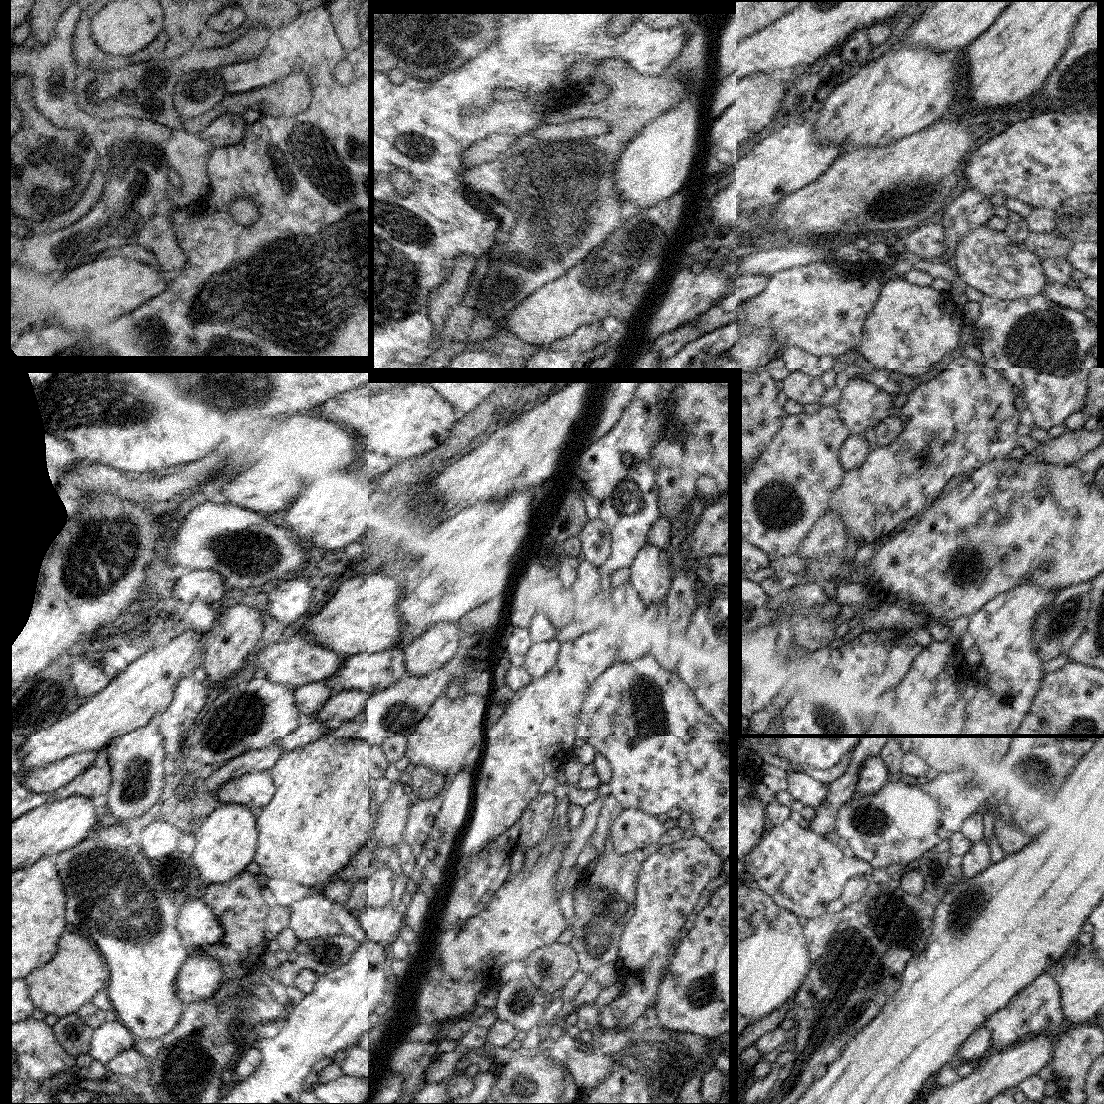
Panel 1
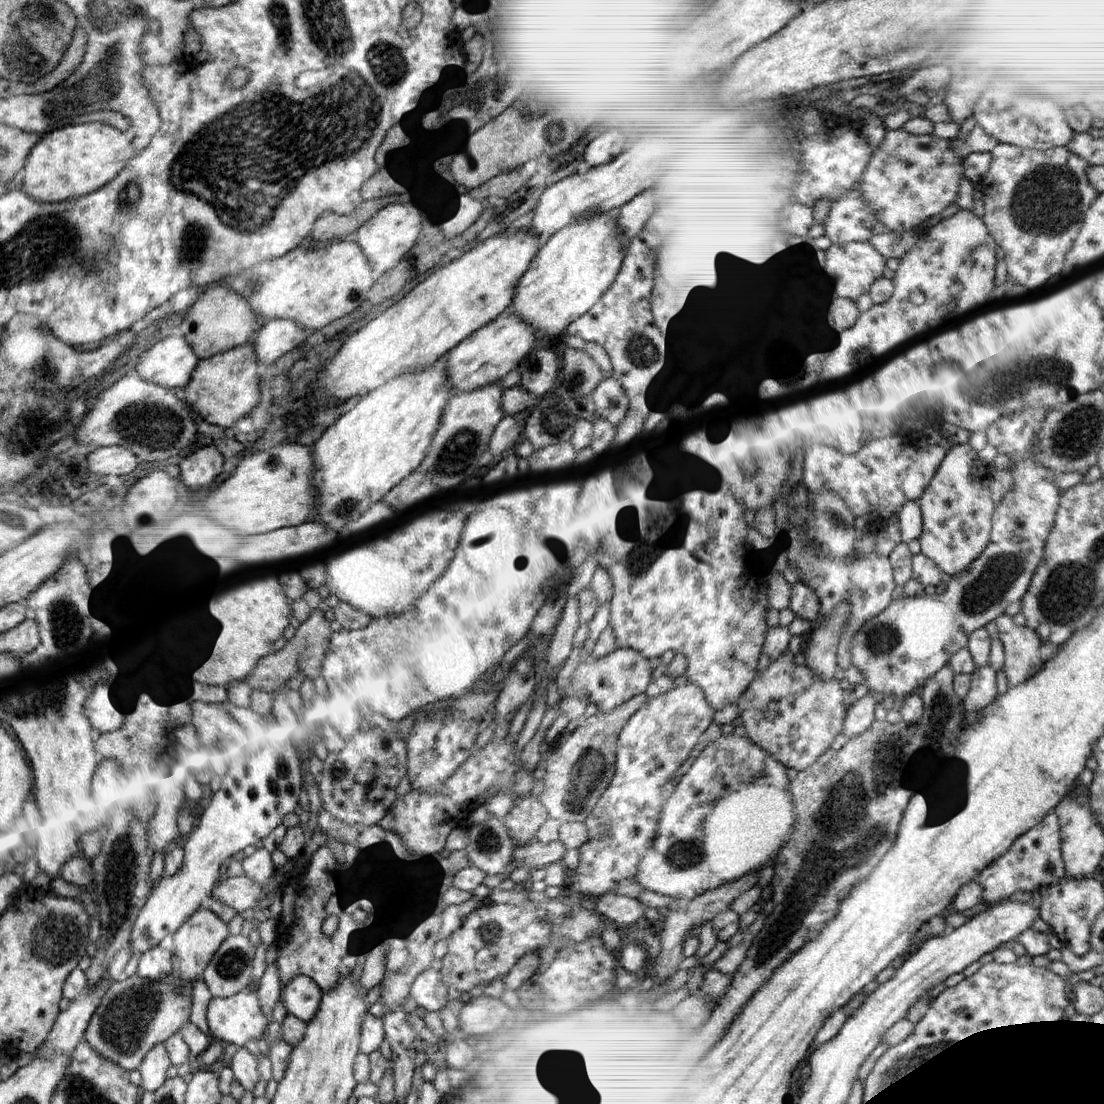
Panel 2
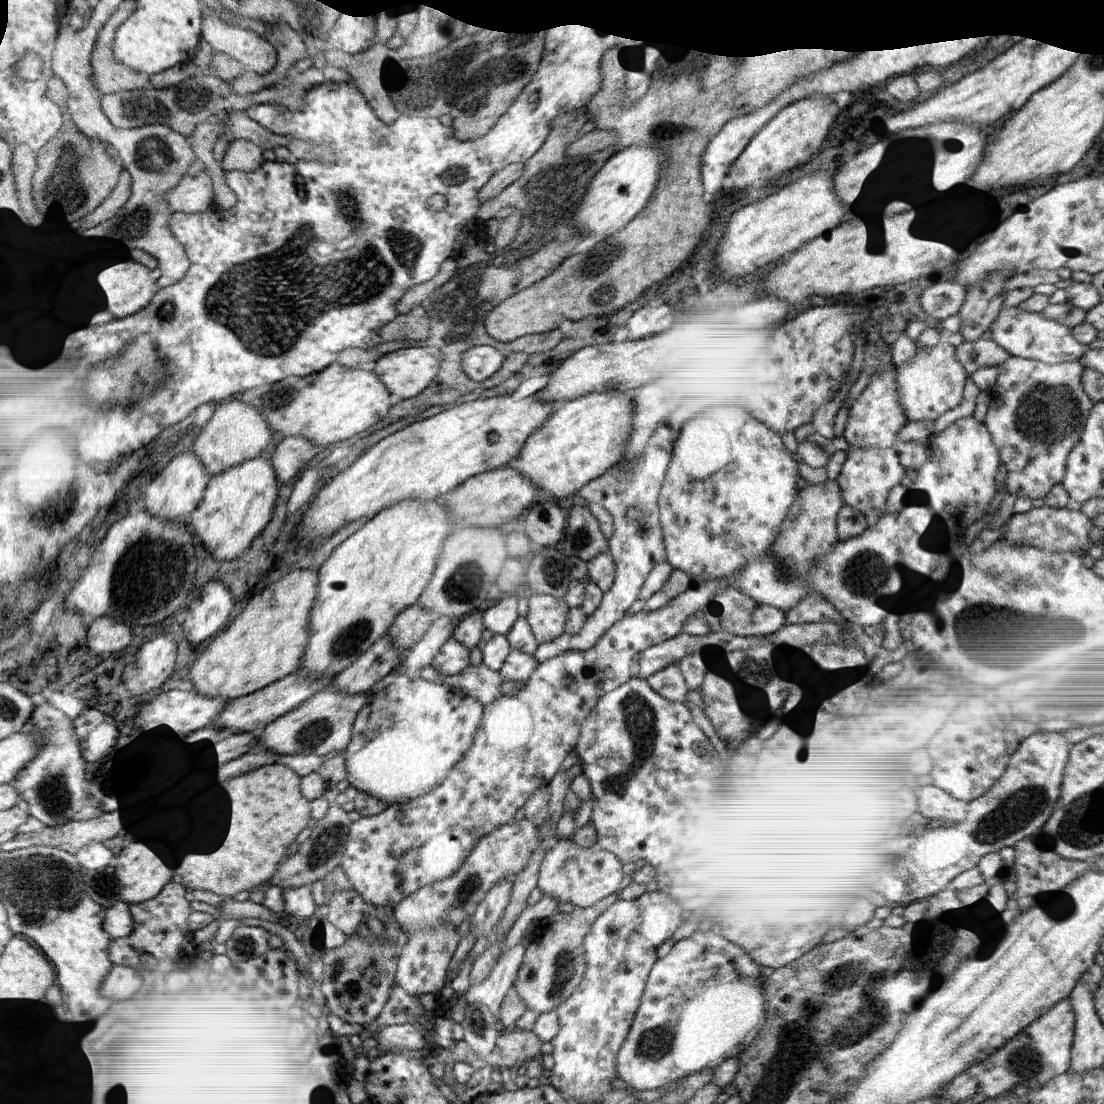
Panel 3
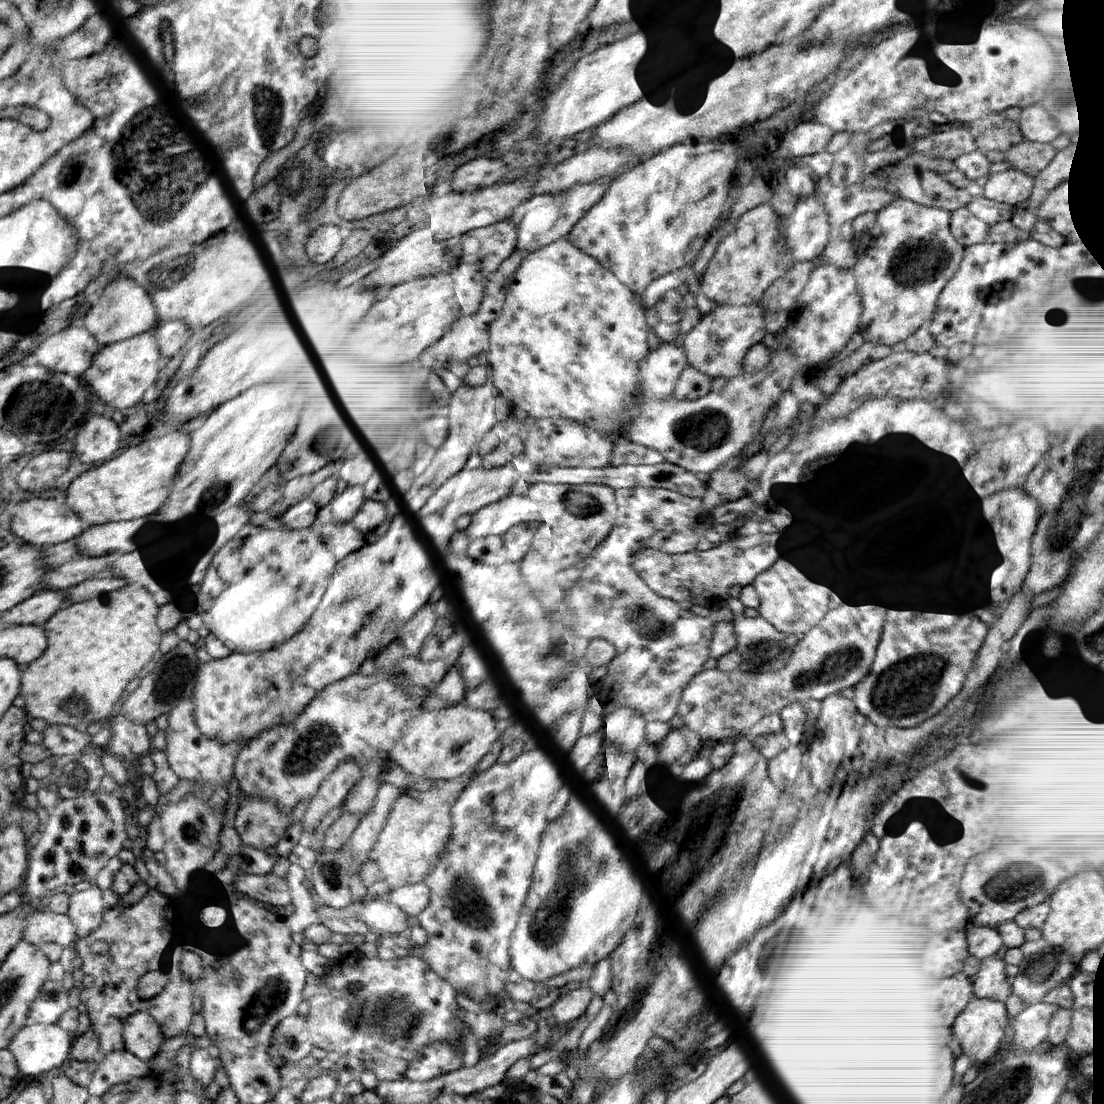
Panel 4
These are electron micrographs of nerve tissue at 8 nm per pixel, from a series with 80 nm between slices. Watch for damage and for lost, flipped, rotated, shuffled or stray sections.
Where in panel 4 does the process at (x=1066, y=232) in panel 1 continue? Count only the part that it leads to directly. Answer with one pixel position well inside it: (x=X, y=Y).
(x=995, y=133)

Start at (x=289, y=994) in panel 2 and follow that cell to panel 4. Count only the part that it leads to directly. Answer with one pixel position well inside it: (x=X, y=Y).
(x=143, y=1036)

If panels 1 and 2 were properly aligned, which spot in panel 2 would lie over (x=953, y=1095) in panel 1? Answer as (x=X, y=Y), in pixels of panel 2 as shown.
(x=949, y=947)

